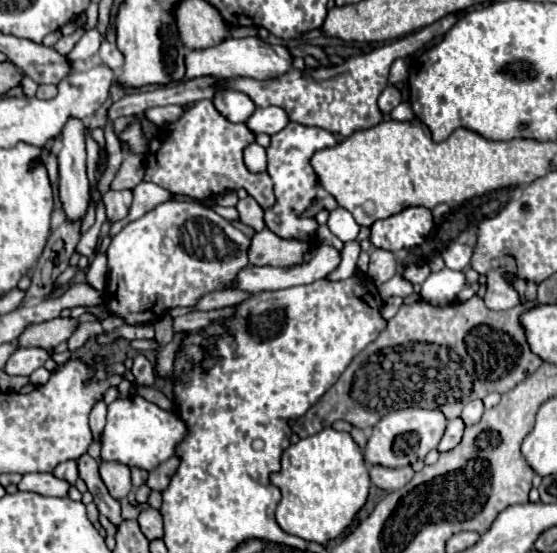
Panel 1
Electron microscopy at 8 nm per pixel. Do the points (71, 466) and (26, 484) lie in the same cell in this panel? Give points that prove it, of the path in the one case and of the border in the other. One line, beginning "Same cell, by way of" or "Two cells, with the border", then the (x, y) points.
Two cells, with the border (53, 472), (53, 474), (56, 477), (59, 477), (60, 479), (65, 479), (66, 481), (69, 481), (72, 484)

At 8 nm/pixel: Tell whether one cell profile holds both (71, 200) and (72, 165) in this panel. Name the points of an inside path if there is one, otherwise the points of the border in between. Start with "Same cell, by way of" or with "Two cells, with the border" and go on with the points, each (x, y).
Same cell, by way of (73, 181)

